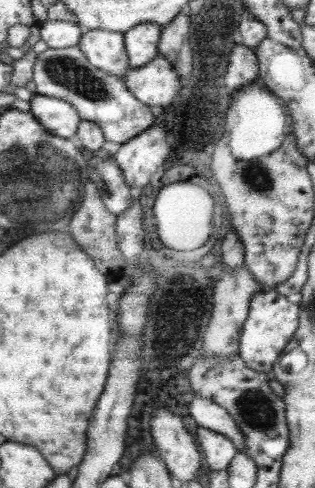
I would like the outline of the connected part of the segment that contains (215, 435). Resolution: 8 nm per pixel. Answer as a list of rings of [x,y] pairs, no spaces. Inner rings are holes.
[[[198,426],[195,437],[199,449],[204,451],[206,463],[211,470],[226,470],[238,453],[234,442],[216,431]]]

